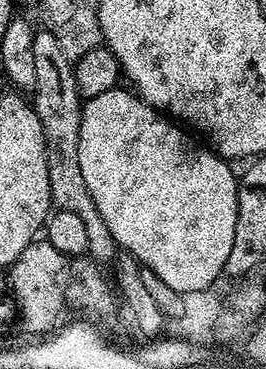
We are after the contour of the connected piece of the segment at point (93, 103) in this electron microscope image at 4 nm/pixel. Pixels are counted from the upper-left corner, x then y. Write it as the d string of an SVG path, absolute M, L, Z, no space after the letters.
M124 88L103 91L103 95L95 95L82 104L79 123L79 171L83 171L83 183L87 185L87 191L91 191L91 199L95 199L95 207L99 209L99 215L103 215L103 223L107 223L115 243L124 252L135 255L135 259L140 261L152 276L163 279L163 283L167 283L171 291L182 295L212 289L217 285L217 276L225 273L227 255L231 255L231 243L235 243L238 174L236 172L233 174L234 166L224 157L214 153L204 144L196 145L192 141L194 138L178 122L170 119L162 110L151 108L143 98L137 96L136 92Z

